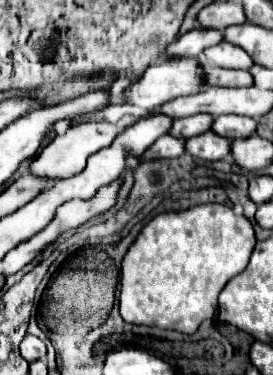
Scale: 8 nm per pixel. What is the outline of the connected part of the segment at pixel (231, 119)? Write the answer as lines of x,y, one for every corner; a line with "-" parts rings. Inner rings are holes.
216,116
212,122
212,132
218,136
224,136
228,140
238,140
238,138
248,138
256,132
256,120
246,118
246,116

